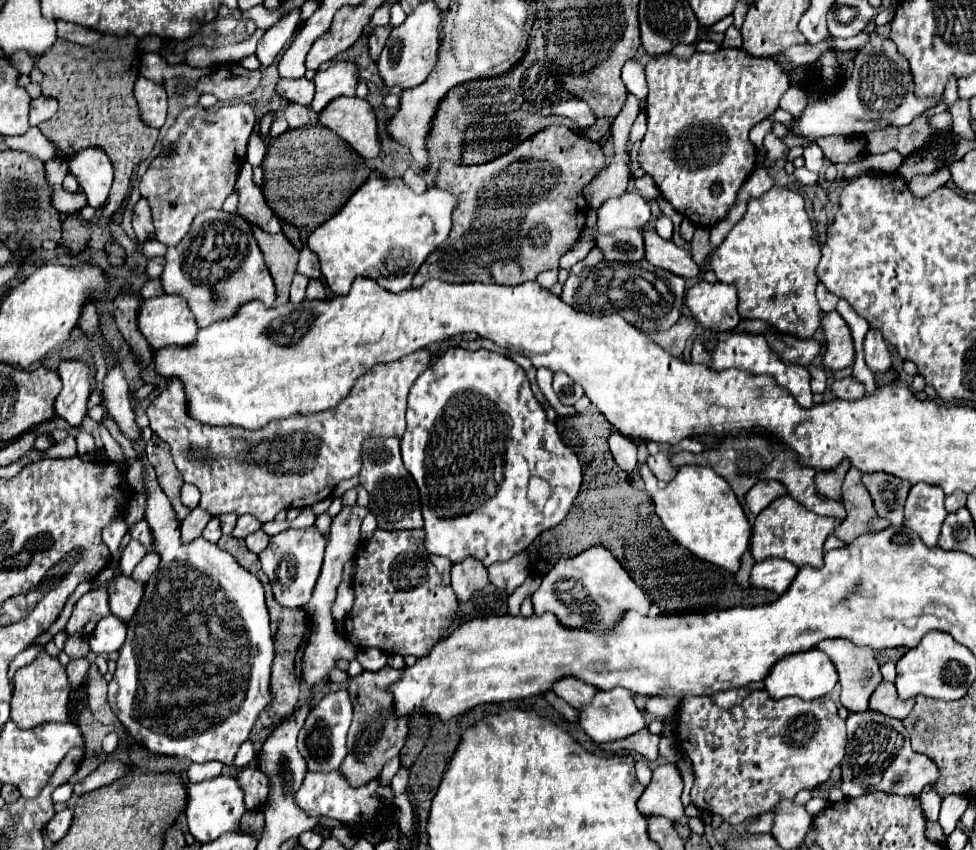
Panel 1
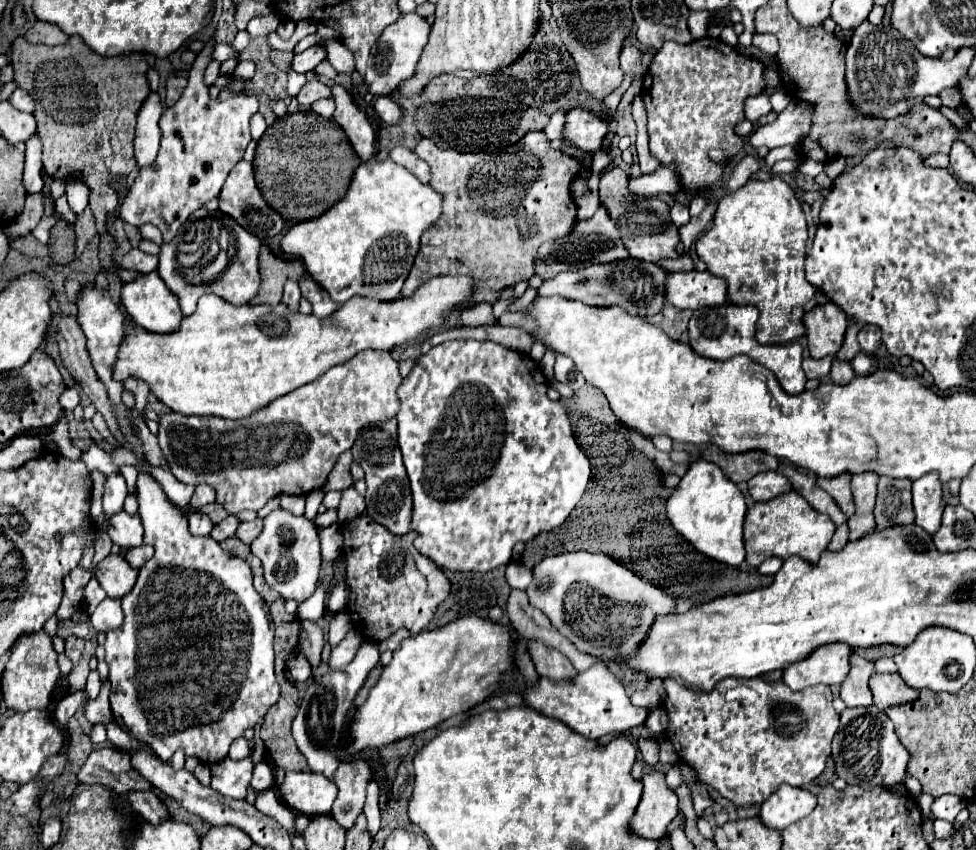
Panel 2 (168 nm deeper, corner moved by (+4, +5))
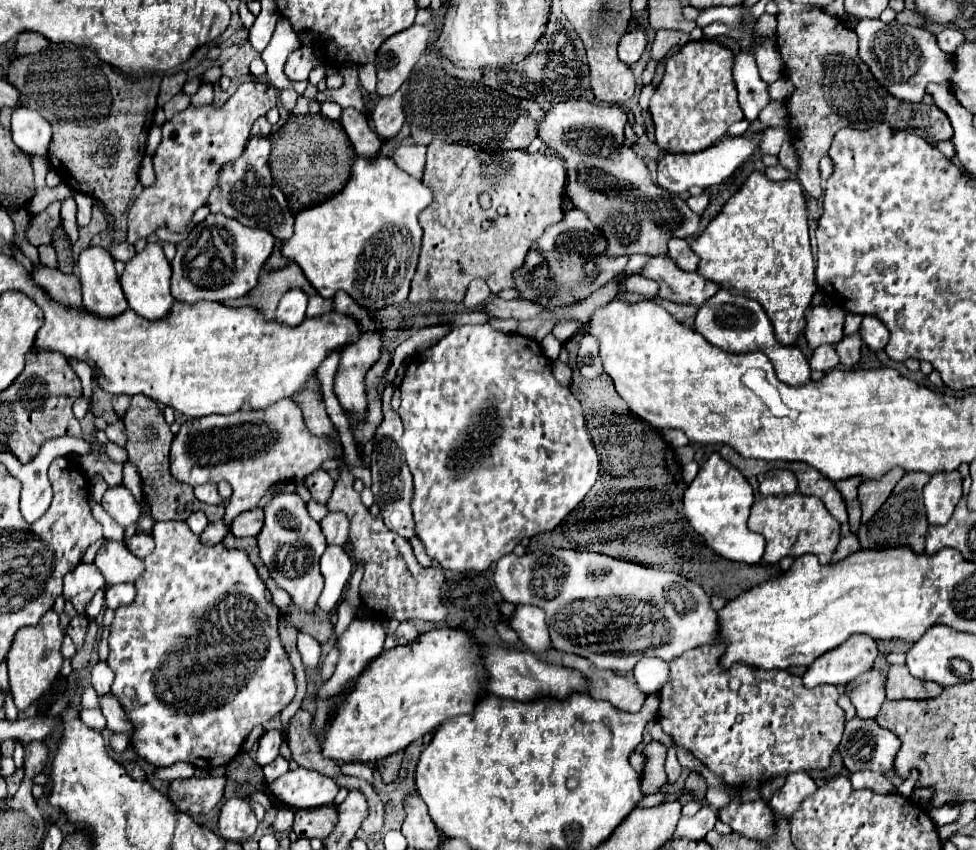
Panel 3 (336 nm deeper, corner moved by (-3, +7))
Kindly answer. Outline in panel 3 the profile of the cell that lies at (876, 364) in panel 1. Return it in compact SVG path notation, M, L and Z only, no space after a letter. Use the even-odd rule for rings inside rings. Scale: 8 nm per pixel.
M864 316L862 328L860 328L860 336L862 336L864 344L866 344L870 350L882 350L882 348L888 344L890 332L888 332L888 328L884 326L884 322L880 322L878 318L874 318L874 316Z

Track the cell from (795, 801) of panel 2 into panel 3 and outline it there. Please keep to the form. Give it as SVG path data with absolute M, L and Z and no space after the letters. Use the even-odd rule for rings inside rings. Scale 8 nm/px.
M796 772L796 774L788 776L784 786L772 796L770 808L774 810L776 816L790 818L790 814L794 814L800 808L804 798L808 798L810 794L816 794L816 790L818 790L818 786L808 774Z

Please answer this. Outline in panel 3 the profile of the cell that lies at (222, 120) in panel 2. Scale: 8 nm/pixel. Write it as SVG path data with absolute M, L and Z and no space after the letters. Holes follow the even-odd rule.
M244 82L222 106L188 106L172 116L162 126L162 144L158 146L152 162L156 182L140 192L128 210L128 238L126 244L134 246L140 238L148 238L158 228L182 234L194 212L208 200L208 194L220 178L220 170L228 162L236 162L244 154L252 124L276 106L276 88L262 82Z

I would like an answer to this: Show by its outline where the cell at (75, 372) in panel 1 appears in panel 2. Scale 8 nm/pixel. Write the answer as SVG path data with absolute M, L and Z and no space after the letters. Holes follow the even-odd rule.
M67 388L67 392L63 392L63 396L61 396L63 410L65 412L71 412L77 404L79 404L79 392L75 388Z

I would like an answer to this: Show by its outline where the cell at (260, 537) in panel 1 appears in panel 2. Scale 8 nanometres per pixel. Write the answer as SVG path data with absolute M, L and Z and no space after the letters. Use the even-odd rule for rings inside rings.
M255 518L253 522L241 522L239 528L237 528L237 532L235 532L235 536L237 536L241 542L251 544L251 540L255 540L255 538L259 536L261 528L263 528L263 520L261 520L261 518Z

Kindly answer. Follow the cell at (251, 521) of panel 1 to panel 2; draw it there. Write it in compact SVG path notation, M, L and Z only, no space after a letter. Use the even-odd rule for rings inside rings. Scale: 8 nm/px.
M227 516L223 522L219 522L217 526L213 526L213 532L209 536L215 542L223 542L223 540L227 540L227 538L231 538L235 534L237 524L239 524L239 520L235 516Z

